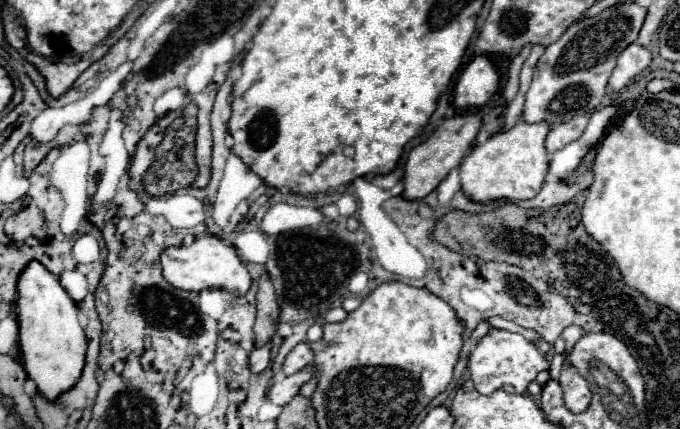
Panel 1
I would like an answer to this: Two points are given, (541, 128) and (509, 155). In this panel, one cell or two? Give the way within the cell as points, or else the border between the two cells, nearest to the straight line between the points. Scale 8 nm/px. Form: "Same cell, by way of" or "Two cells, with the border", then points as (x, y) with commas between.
Same cell, by way of (531, 150)

